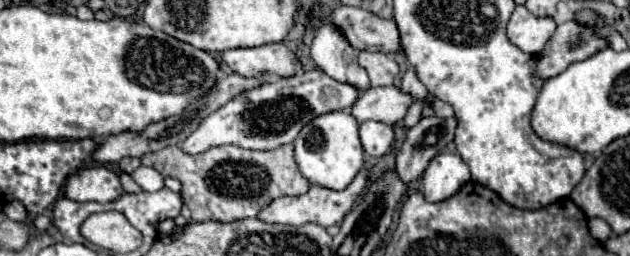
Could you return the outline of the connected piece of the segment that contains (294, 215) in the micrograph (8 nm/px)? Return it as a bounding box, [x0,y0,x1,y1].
[258,171,366,227]

